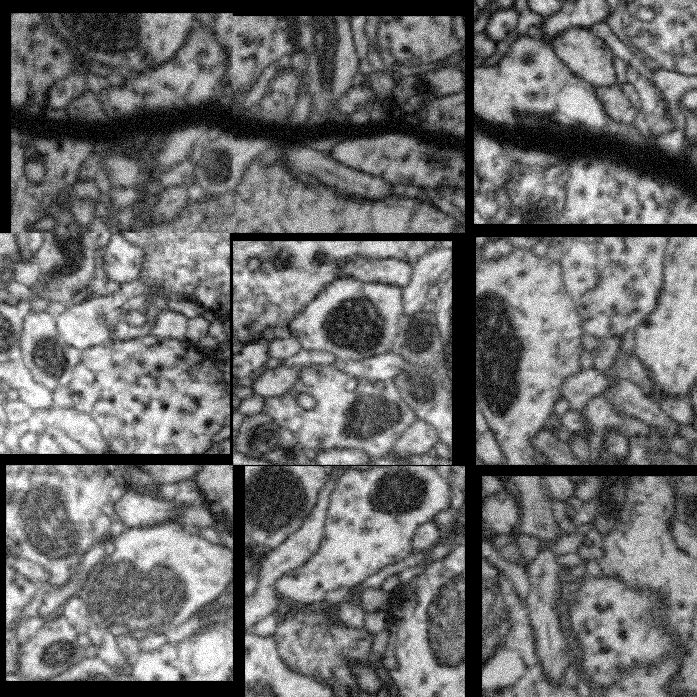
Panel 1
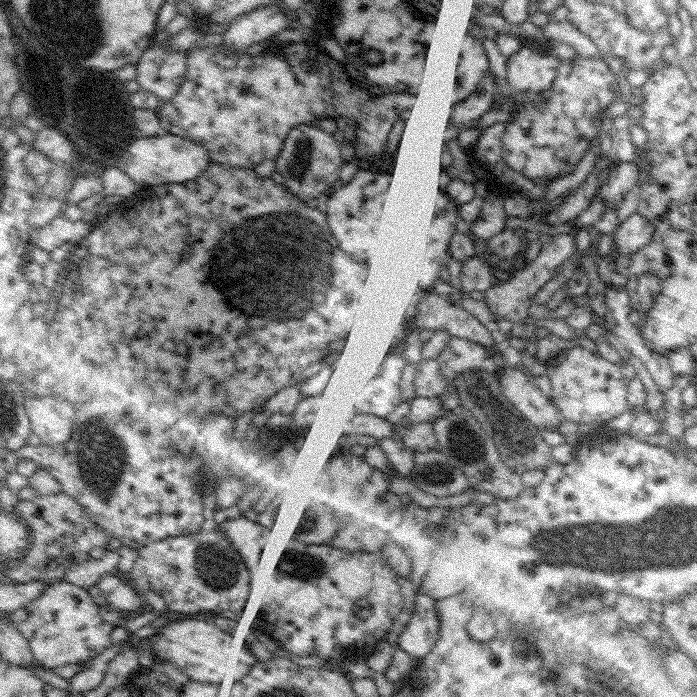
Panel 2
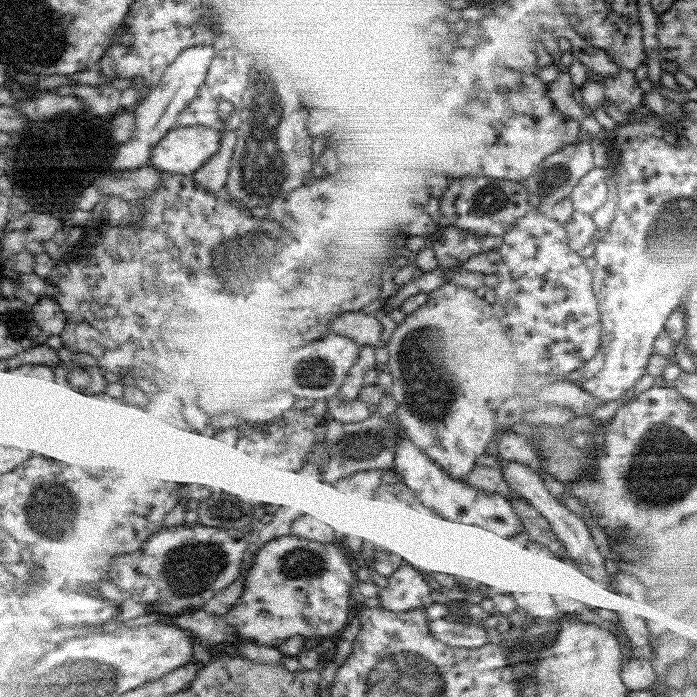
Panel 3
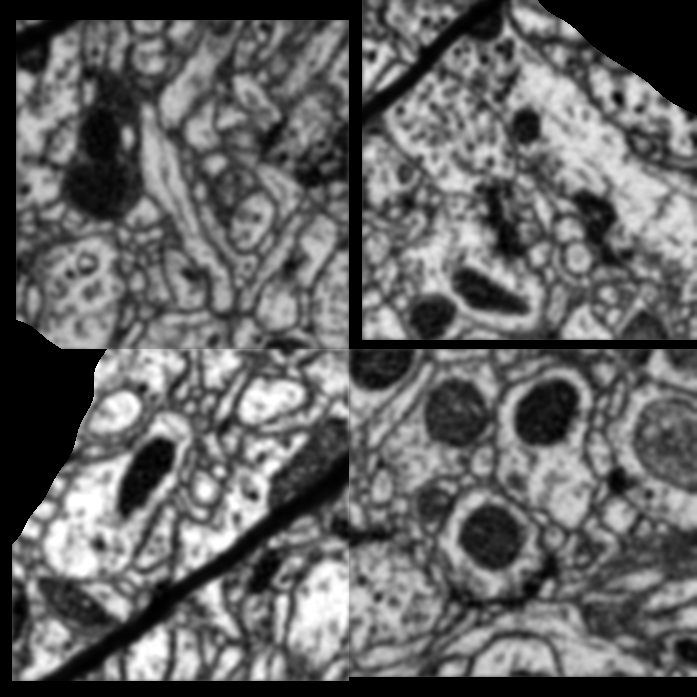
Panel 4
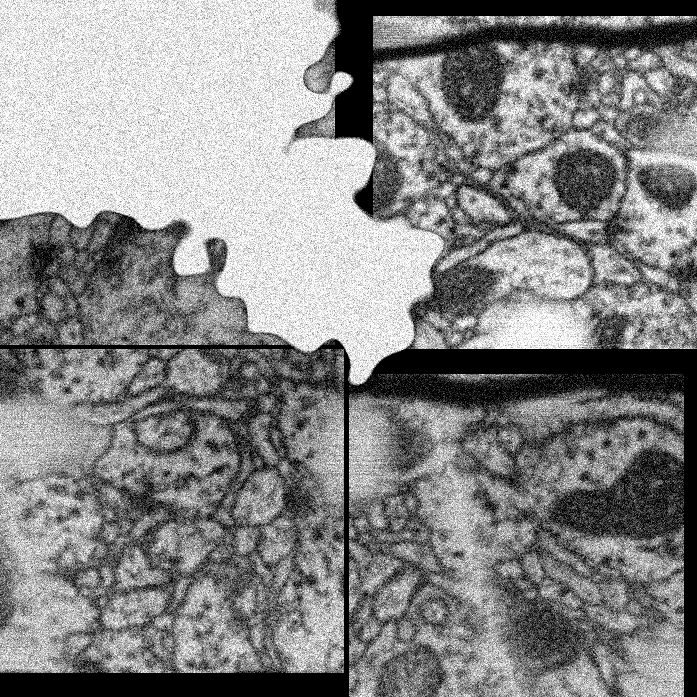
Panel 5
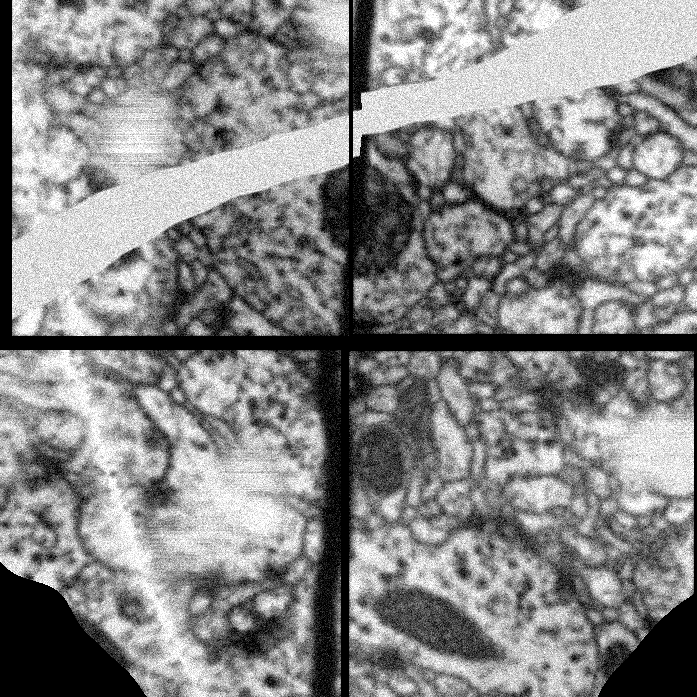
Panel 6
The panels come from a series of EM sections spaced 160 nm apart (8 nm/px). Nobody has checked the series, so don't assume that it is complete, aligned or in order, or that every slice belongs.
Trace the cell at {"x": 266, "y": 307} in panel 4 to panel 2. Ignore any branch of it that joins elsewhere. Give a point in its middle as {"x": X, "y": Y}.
{"x": 52, "y": 421}

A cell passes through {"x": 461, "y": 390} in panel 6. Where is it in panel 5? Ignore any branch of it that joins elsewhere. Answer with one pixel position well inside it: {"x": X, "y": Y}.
{"x": 69, "y": 613}

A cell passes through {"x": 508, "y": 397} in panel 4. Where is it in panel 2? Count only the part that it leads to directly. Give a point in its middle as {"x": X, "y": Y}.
{"x": 322, "y": 603}

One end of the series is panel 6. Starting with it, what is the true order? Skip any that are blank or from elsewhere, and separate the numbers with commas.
6, 2, 5, 3, 1, 4

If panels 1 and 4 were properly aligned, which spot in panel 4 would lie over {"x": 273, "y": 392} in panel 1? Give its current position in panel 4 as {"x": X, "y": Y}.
{"x": 400, "y": 466}

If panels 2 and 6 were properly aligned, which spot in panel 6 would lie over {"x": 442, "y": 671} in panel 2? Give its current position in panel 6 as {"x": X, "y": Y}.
{"x": 292, "y": 635}

